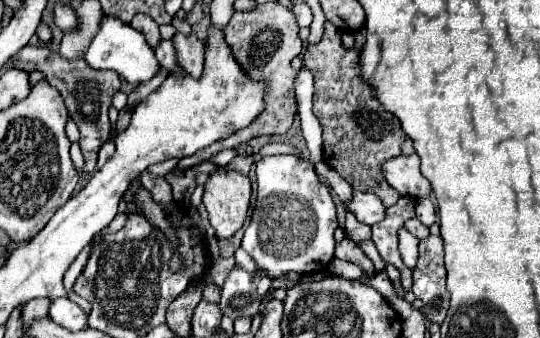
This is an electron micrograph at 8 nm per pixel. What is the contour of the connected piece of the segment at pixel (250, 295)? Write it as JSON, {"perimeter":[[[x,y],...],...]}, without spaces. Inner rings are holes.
{"perimeter":[[[233,268],[231,274],[227,276],[224,285],[221,288],[220,309],[223,312],[223,316],[229,316],[231,320],[237,320],[237,318],[253,318],[257,312],[259,312],[259,304],[265,296],[265,292],[271,288],[271,278],[263,276],[263,278],[255,278],[253,274],[241,270],[241,268]]]}

